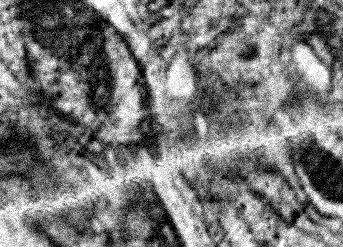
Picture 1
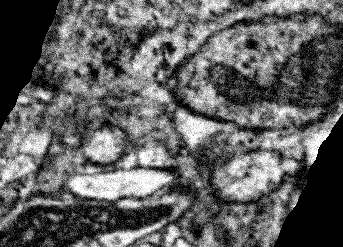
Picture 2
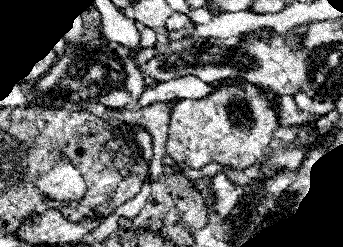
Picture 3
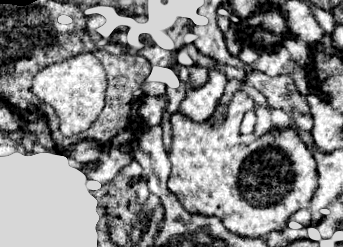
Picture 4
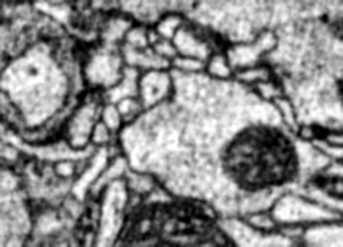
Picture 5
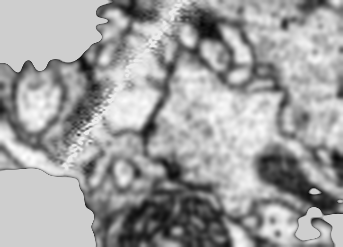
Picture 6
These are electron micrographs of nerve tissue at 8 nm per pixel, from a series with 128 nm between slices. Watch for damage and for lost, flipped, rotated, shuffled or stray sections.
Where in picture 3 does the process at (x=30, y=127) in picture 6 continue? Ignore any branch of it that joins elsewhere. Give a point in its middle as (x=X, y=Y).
(x=63, y=182)

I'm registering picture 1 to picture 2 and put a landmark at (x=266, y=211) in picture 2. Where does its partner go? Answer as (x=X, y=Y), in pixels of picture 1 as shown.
(x=197, y=1)

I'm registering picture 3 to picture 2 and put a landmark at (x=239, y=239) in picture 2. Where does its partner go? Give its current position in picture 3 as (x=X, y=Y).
(x=125, y=9)

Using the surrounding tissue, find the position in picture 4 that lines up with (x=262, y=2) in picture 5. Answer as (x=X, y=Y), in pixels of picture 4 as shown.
(x=281, y=19)

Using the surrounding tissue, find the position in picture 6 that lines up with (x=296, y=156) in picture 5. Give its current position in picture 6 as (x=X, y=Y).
(x=303, y=171)

